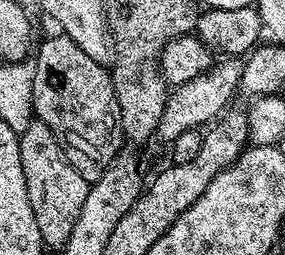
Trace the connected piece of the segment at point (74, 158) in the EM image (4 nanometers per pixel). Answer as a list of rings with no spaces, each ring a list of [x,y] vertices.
[[[67,36],[49,37],[40,45],[41,42],[36,46],[34,60],[33,112],[36,120],[47,123],[47,127],[60,137],[65,158],[85,181],[98,181],[126,144],[110,70],[91,59]]]

